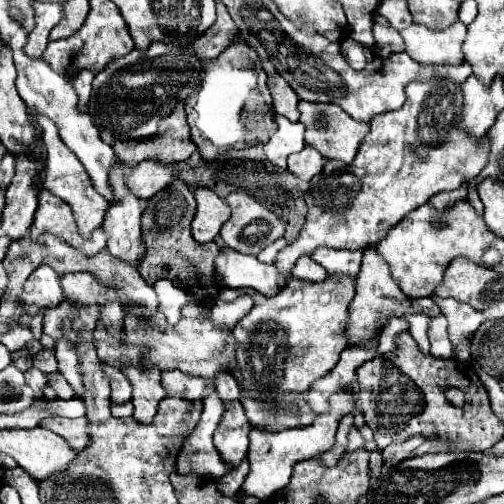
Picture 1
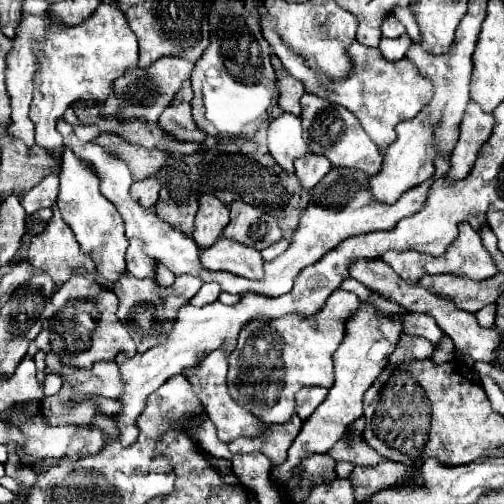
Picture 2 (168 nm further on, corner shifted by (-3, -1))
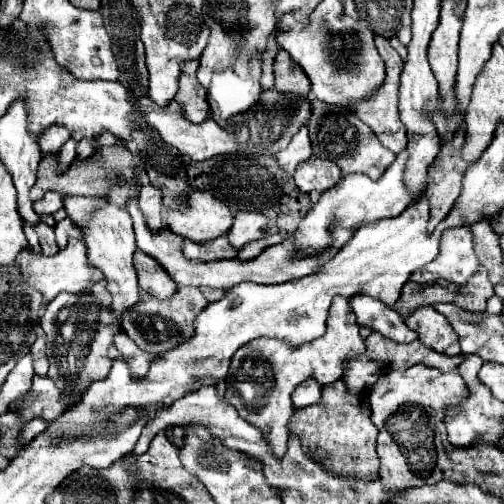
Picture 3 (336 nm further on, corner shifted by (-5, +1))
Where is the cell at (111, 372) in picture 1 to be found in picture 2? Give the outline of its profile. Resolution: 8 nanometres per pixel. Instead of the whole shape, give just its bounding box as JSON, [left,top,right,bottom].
[63,362,121,402]

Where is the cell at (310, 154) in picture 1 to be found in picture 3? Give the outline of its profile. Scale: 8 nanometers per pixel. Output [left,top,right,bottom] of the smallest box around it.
[293,158,341,192]

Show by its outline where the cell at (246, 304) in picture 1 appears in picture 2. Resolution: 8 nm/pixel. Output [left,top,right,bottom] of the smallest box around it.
[187,350,265,442]

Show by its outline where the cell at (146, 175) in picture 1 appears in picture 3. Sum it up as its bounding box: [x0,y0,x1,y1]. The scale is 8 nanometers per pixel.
[139,184,163,230]

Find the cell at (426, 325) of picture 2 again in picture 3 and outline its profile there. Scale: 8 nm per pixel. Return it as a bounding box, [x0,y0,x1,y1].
[351,296,419,342]

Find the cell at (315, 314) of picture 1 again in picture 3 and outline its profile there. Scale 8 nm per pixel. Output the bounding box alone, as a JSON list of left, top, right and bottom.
[225,296,365,456]

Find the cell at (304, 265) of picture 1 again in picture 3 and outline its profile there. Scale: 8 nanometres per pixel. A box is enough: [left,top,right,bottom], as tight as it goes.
[405,306,459,356]

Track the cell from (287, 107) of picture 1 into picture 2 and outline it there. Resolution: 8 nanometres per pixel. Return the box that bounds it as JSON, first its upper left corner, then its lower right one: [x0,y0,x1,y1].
[271,54,305,116]

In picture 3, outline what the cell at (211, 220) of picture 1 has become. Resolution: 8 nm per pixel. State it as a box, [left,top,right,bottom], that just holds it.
[167,192,231,244]

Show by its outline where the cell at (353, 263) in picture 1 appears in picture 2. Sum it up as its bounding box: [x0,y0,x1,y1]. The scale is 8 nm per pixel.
[349,260,503,364]

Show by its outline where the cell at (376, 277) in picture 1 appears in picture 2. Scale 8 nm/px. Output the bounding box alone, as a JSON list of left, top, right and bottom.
[271,302,401,484]

